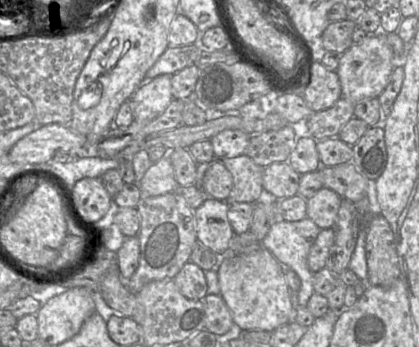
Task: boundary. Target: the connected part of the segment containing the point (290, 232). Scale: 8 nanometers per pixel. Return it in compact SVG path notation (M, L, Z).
M309 218L300 221L275 221L261 244L281 263L293 269L298 275L301 287L298 292L298 308L305 307L314 293L314 273L309 269L307 259L310 248L321 232Z

